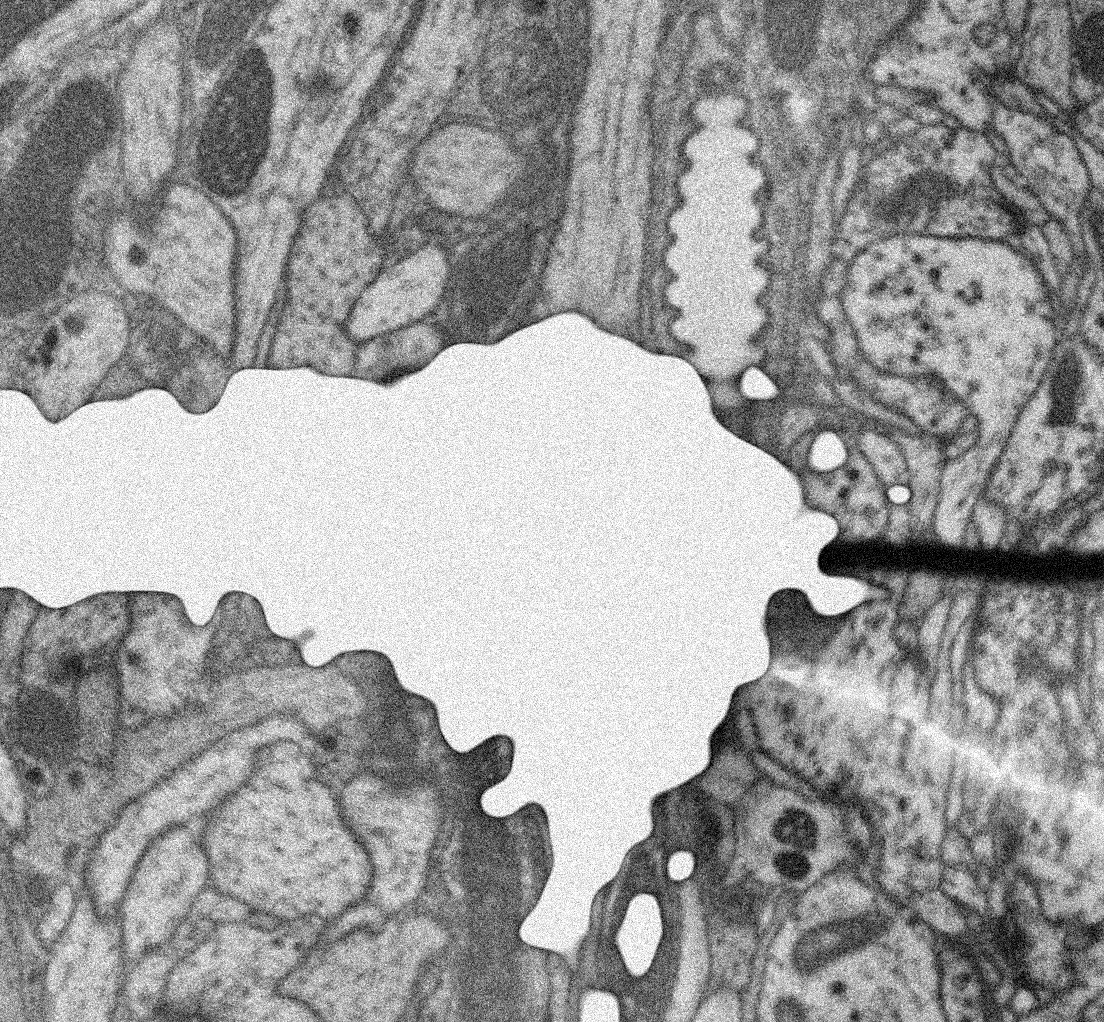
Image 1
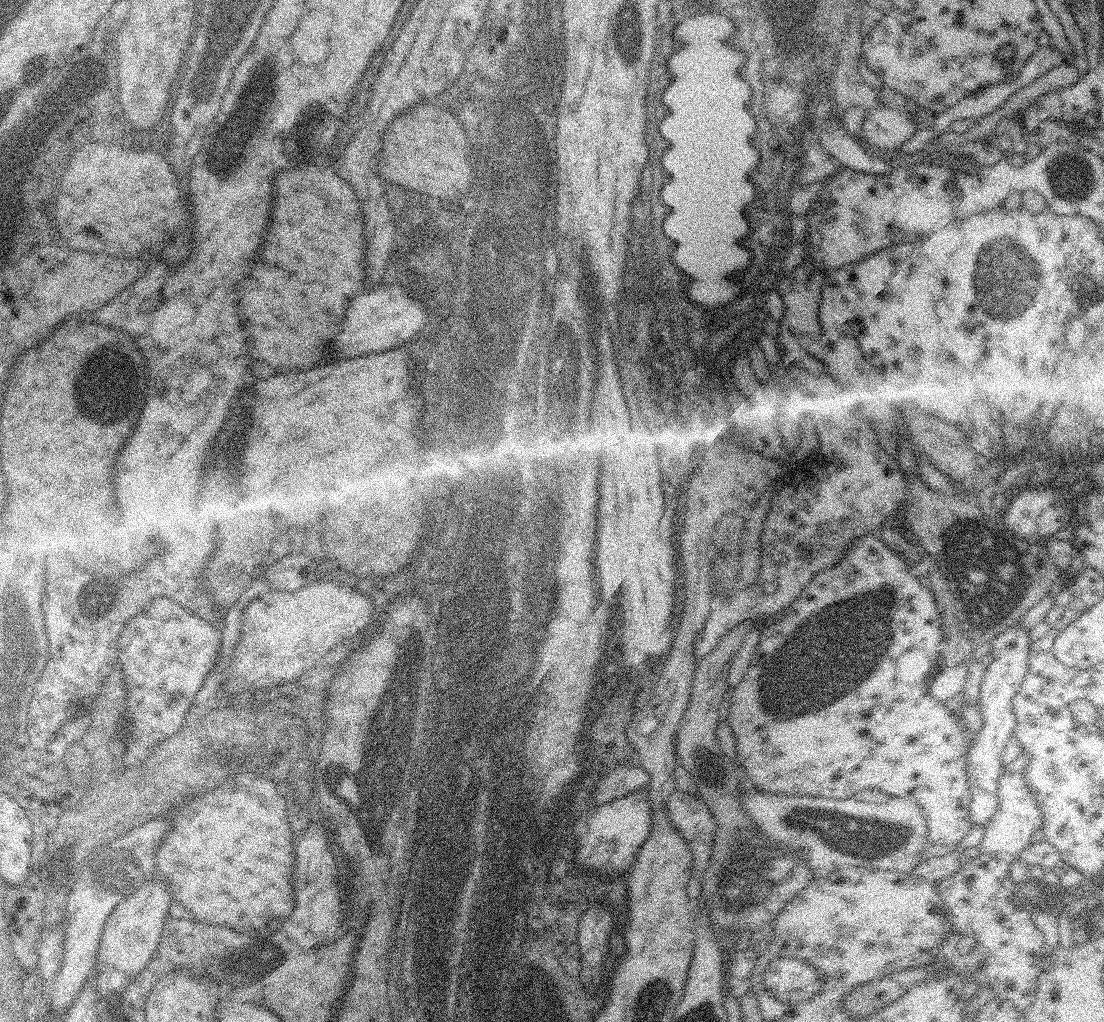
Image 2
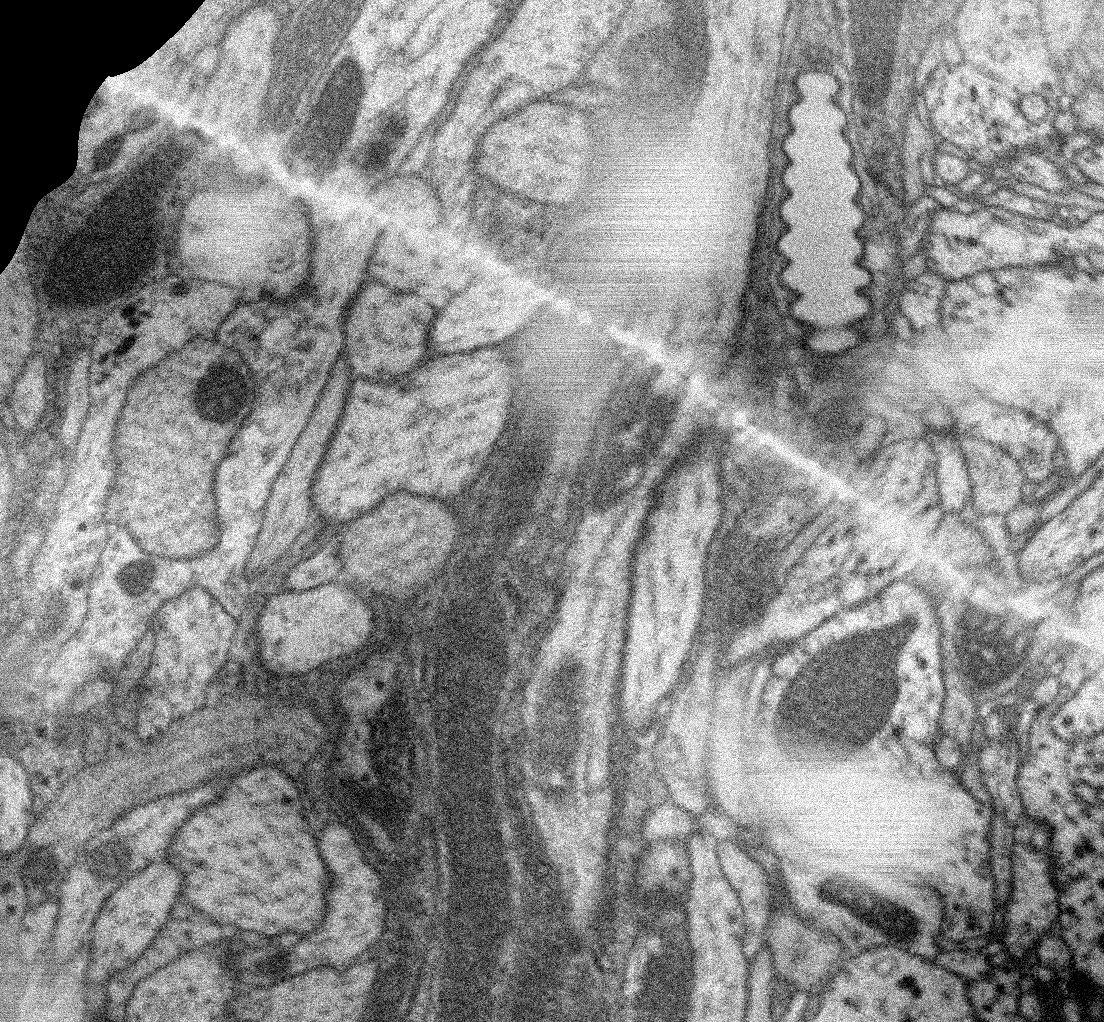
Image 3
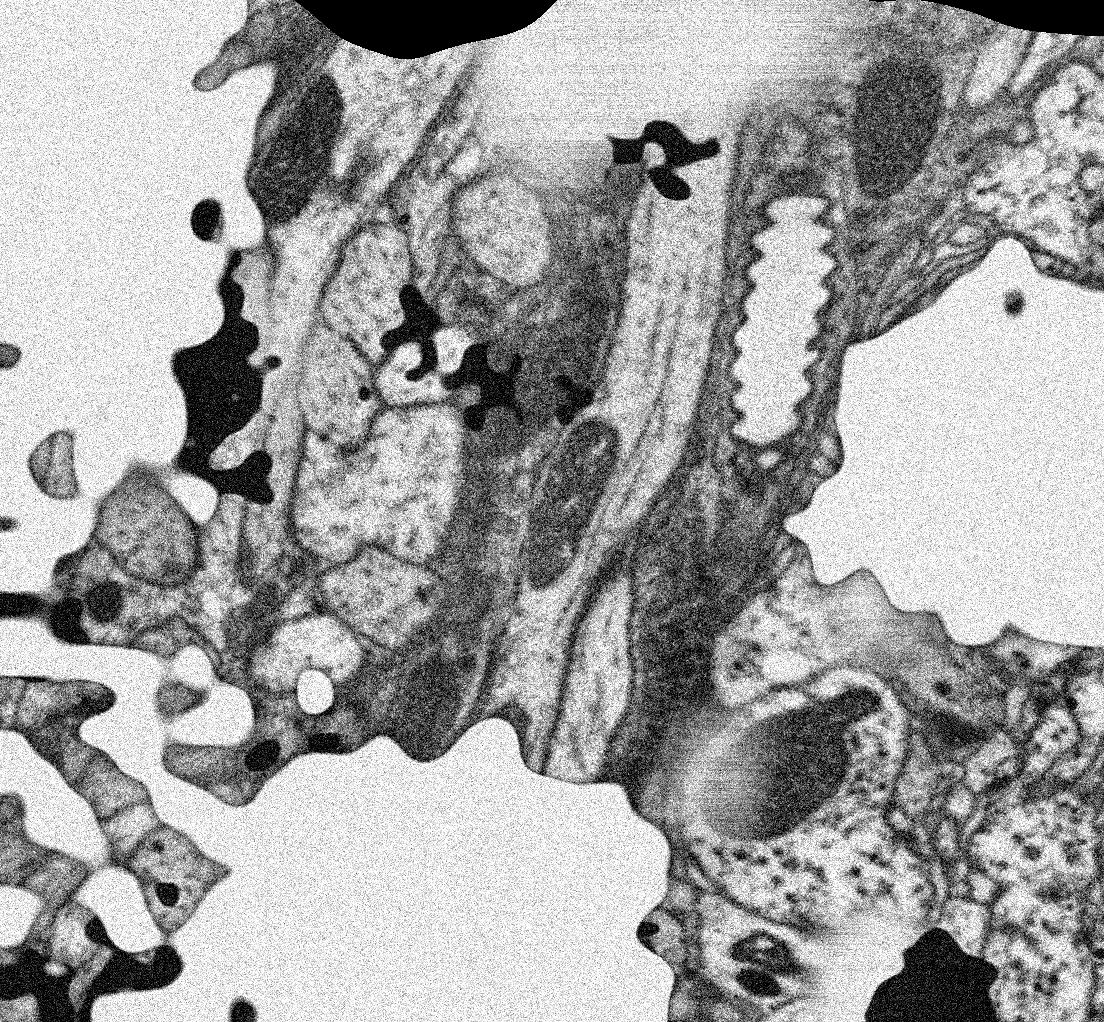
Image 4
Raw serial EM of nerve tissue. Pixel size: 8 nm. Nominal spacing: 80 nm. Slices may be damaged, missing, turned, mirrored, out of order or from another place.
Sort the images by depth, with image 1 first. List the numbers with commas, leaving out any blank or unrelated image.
1, 4, 3, 2

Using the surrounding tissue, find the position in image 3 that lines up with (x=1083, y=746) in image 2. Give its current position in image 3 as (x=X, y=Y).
(x=1092, y=838)

